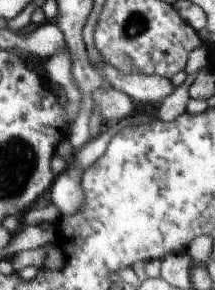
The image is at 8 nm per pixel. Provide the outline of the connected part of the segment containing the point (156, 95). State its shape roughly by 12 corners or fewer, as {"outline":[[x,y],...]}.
{"outline":[[99,67],[117,91],[156,108],[174,91],[171,79]]}

